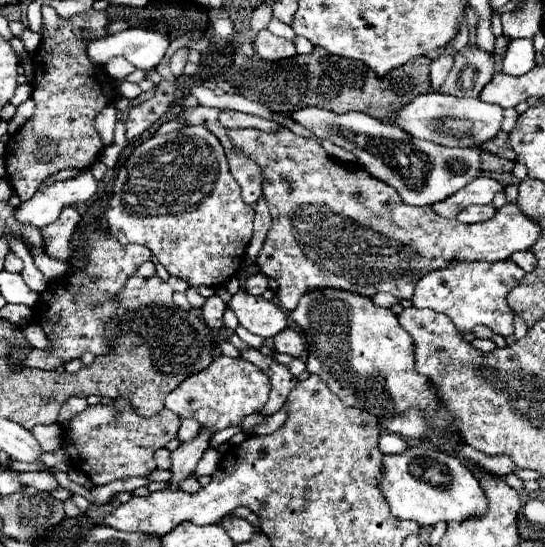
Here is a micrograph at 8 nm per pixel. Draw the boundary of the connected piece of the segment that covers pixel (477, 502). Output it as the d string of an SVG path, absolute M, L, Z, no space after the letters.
M412 445L402 453L384 455L378 487L398 519L418 521L422 527L438 521L464 521L486 511L486 495L478 479L456 457L424 445Z

